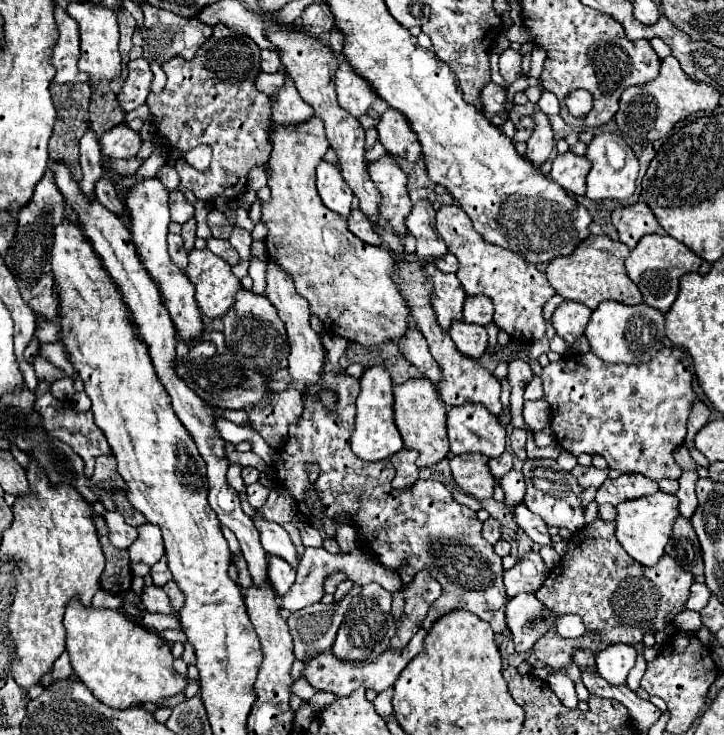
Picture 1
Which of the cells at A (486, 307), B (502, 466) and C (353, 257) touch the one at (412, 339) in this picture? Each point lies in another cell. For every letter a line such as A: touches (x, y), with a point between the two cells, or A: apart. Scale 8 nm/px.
A: apart
B: apart
C: touches (407, 330)

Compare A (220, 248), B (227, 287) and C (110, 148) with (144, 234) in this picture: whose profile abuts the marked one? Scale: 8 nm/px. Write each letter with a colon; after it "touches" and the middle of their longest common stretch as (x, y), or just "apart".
A: apart
B: touches (194, 291)
C: apart

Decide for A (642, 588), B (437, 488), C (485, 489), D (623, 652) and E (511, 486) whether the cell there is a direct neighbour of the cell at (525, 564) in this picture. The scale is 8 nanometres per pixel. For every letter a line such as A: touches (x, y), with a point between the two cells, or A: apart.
A: touches (543, 582)
B: touches (504, 585)
C: apart
D: apart
E: apart

